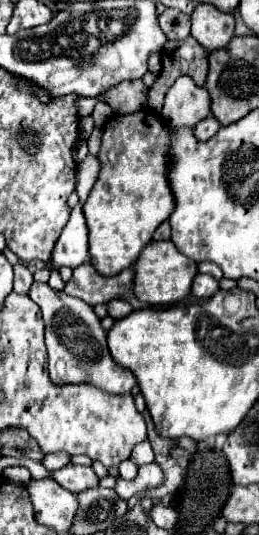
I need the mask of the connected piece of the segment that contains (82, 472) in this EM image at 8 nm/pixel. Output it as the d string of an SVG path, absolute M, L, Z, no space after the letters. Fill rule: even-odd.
M70 464L66 468L60 468L60 470L50 472L50 478L56 480L62 488L66 488L66 490L70 490L74 494L78 494L78 492L82 492L86 488L98 486L98 476L88 466Z

